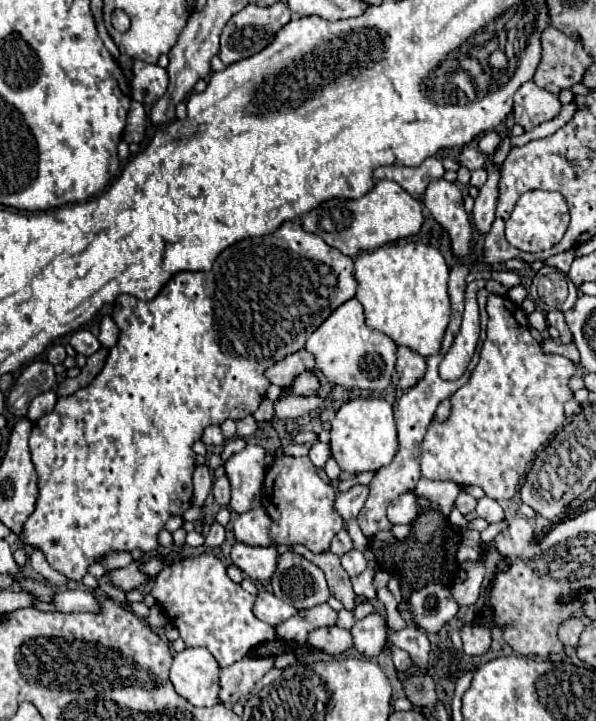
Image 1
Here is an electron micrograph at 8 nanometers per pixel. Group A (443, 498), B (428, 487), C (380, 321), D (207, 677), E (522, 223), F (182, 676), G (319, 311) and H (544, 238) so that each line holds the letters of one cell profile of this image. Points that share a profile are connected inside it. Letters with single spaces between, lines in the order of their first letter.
A B
C
D F
E H
G

